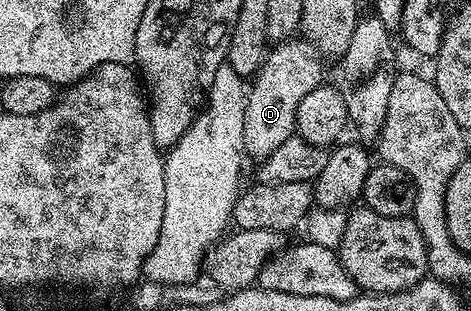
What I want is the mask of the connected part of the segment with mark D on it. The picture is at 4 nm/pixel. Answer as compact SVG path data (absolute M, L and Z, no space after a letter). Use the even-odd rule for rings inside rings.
M304 40L278 42L265 55L265 63L257 70L247 90L243 112L243 144L250 159L271 156L283 140L294 137L297 128L299 100L316 86L322 85L322 59Z

